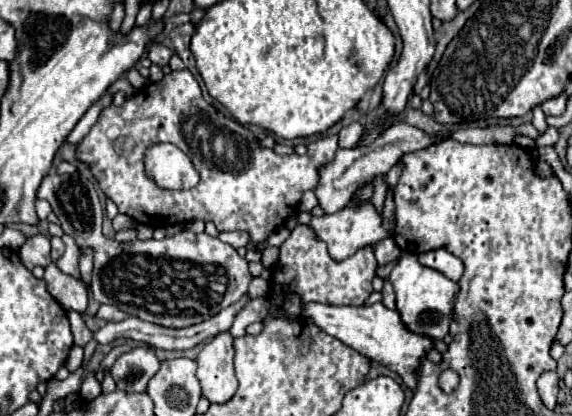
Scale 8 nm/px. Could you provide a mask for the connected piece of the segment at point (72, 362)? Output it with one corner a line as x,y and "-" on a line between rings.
73,346
70,352
71,353
69,353
69,356
65,362
65,366
70,372
73,372
81,366
84,358
84,350
82,347

